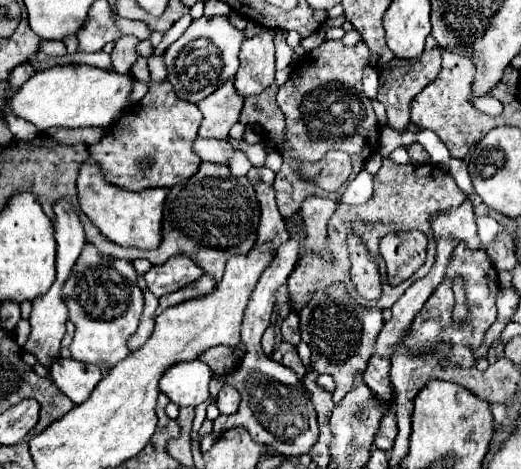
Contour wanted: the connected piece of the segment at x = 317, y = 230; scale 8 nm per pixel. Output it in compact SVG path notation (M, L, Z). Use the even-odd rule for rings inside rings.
M310 195L304 199L300 213L302 213L302 221L304 221L304 233L306 233L306 237L304 237L306 251L322 253L324 241L326 241L326 225L336 207L338 207L336 201L330 201L324 197Z

